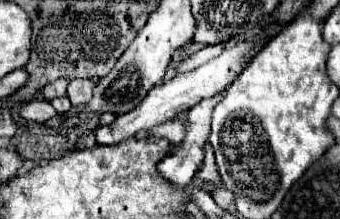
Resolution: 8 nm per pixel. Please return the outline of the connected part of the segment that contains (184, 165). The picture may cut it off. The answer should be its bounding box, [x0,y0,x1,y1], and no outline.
[157,93,223,187]

